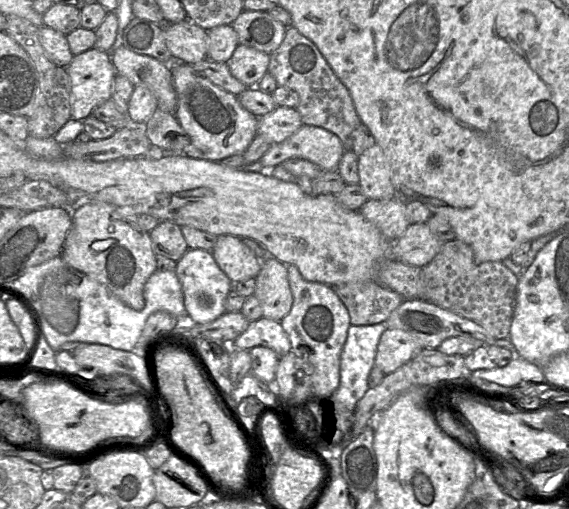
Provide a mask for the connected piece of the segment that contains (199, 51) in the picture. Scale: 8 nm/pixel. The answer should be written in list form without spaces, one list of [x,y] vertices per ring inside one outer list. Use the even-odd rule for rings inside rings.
[[[189,19],[164,23],[163,32],[172,61],[192,65],[207,58],[207,31]]]

